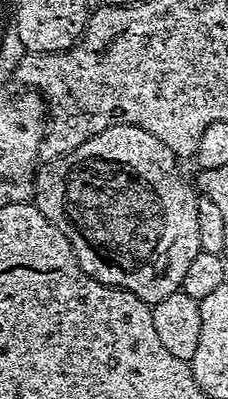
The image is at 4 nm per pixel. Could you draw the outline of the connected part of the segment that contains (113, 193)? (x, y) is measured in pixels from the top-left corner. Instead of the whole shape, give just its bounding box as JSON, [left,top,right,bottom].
[33,124,202,306]

